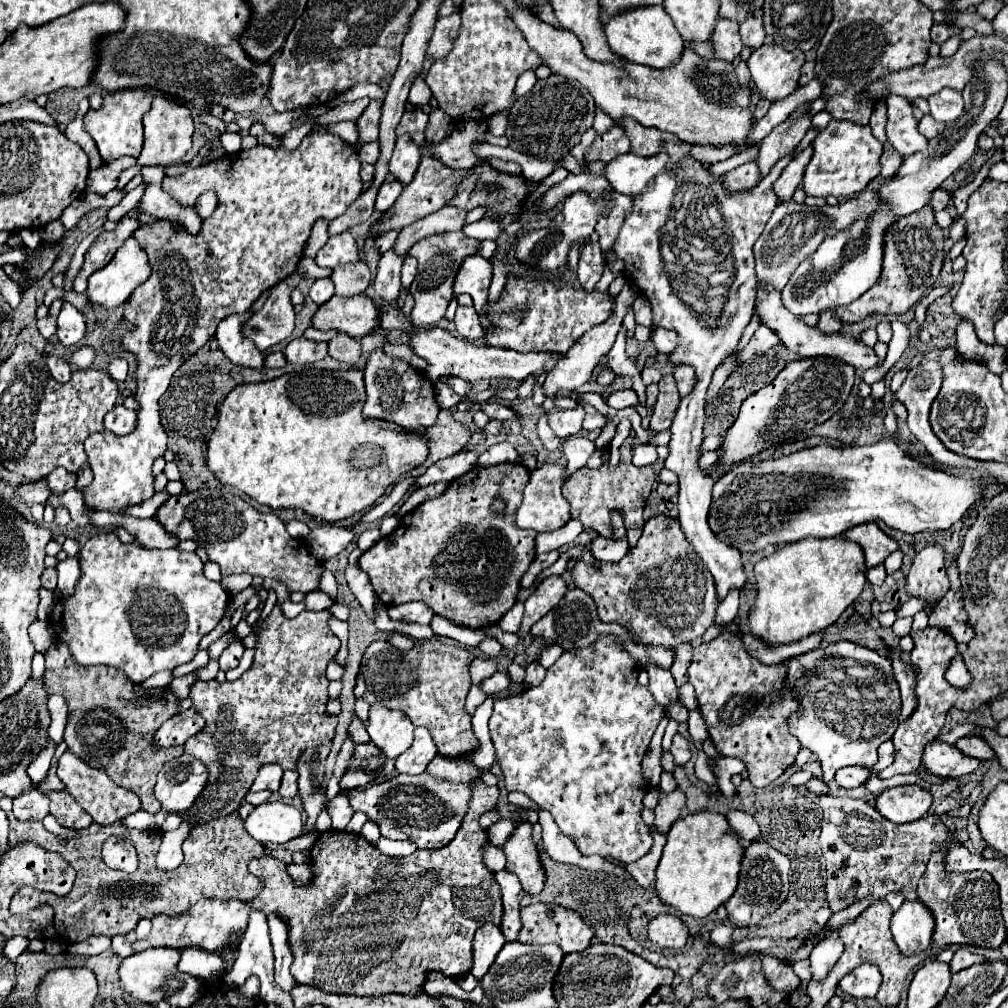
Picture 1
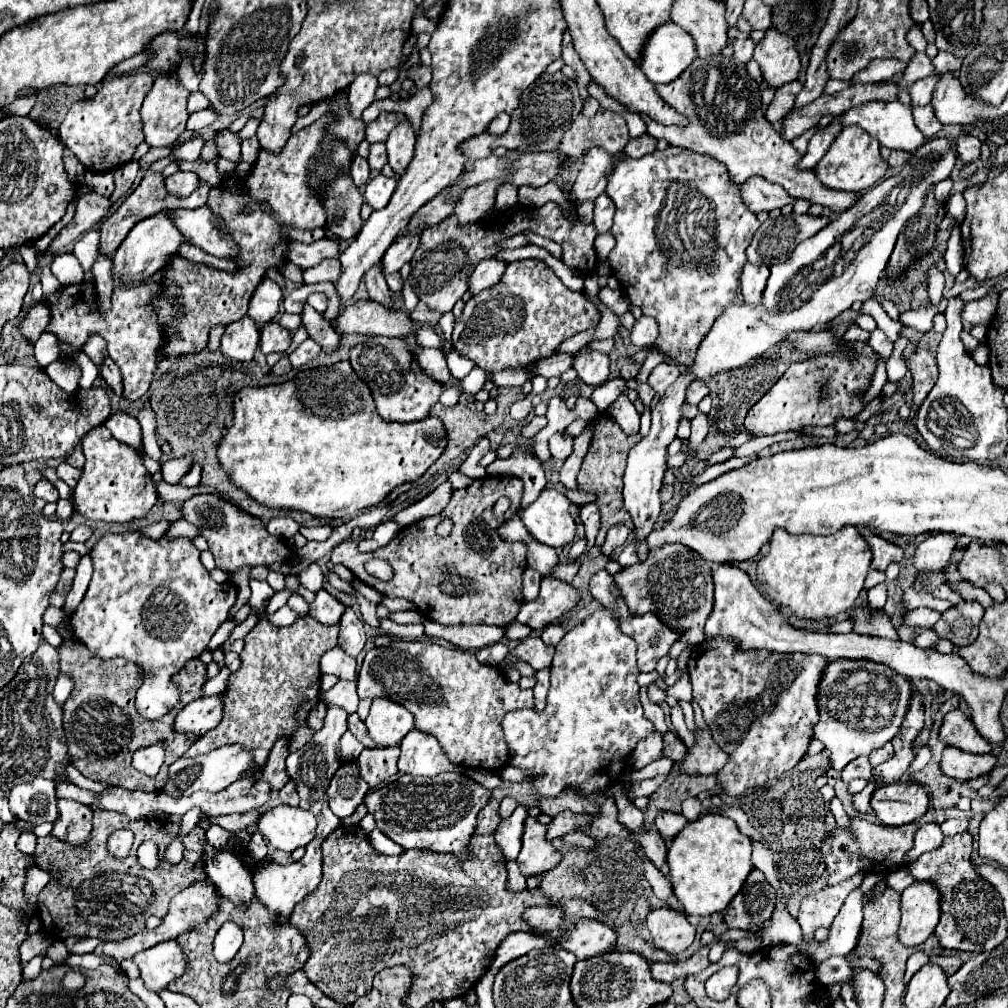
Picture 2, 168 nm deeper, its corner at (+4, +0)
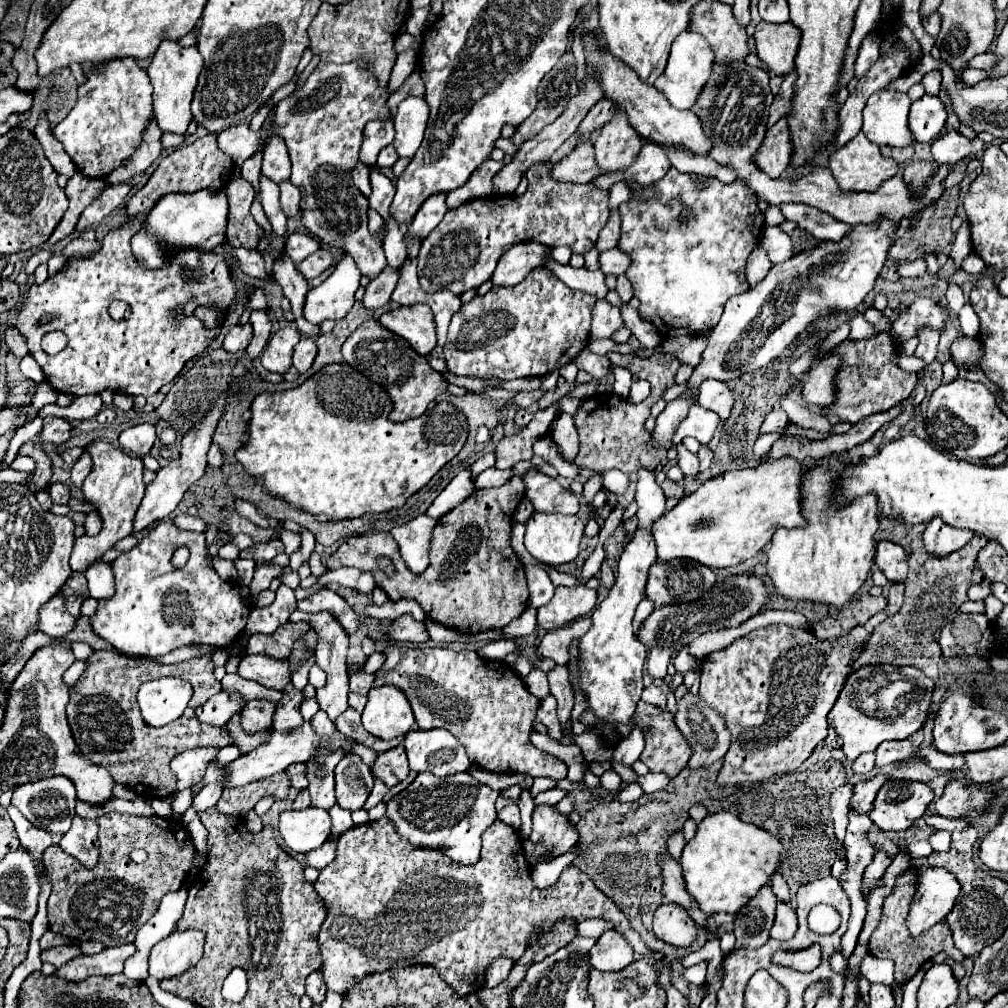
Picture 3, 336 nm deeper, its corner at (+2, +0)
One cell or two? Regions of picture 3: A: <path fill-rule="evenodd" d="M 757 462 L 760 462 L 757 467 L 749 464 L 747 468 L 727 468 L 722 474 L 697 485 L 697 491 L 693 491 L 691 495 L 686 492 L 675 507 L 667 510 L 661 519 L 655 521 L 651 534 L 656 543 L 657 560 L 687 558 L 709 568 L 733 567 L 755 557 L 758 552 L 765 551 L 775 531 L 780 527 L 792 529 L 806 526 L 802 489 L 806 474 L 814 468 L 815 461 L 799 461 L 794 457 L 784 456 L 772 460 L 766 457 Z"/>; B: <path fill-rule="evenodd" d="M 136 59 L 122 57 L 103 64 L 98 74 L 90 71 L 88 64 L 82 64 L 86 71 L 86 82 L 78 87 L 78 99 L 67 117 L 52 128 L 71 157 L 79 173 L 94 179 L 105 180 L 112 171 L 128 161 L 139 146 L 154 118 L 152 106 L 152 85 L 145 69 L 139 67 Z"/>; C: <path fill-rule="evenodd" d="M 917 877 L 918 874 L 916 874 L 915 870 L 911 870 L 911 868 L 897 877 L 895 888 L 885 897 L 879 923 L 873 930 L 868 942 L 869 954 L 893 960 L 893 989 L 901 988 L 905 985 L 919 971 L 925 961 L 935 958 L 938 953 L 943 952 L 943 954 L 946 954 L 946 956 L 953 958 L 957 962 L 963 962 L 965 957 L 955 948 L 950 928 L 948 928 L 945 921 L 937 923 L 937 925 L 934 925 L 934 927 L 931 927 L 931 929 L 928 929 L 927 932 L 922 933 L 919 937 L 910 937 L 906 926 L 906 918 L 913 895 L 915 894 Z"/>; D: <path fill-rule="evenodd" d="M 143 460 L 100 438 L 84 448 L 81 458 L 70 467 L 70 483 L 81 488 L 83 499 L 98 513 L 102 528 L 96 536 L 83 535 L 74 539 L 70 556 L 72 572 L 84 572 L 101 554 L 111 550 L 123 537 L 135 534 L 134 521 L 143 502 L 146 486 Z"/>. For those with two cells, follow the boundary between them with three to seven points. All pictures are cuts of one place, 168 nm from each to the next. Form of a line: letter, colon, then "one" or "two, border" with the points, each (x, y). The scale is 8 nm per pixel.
A: one
B: one
C: one
D: two, border (84, 452), (90, 456), (91, 467), (80, 487)

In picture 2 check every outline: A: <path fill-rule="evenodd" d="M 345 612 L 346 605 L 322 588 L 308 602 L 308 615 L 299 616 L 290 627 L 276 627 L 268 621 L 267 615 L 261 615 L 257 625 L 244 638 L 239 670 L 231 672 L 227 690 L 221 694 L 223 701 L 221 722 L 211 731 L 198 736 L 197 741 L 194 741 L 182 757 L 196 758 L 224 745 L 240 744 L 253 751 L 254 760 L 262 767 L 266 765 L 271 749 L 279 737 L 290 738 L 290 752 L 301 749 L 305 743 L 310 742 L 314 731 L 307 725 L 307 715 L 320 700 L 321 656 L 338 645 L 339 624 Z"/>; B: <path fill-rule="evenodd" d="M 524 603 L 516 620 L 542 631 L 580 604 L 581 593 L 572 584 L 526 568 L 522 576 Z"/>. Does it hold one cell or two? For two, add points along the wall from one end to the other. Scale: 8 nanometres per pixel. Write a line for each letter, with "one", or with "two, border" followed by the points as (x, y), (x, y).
A: two, border (308, 613), (322, 624), (338, 625)
B: two, border (543, 575), (538, 594), (531, 600), (524, 602)

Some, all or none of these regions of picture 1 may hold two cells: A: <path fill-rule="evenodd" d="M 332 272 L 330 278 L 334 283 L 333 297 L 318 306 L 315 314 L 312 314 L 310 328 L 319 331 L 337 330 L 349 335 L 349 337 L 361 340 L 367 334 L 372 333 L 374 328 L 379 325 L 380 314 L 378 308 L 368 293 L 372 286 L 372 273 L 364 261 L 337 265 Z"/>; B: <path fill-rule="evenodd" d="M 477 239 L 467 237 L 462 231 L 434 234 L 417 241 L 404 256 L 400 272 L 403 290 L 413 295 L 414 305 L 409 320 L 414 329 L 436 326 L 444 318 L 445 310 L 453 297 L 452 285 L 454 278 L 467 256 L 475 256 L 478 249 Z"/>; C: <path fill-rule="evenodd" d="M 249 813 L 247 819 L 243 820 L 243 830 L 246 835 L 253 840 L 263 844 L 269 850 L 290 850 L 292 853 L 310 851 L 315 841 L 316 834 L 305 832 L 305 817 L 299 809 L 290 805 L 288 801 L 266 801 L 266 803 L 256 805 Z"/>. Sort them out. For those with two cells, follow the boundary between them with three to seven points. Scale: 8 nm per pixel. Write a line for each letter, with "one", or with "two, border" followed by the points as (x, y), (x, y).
A: two, border (367, 293), (353, 294), (351, 296), (334, 294)
B: two, border (409, 254), (417, 260), (417, 269), (414, 279), (406, 290)
C: two, border (305, 832), (286, 842), (278, 844), (267, 842), (264, 845)

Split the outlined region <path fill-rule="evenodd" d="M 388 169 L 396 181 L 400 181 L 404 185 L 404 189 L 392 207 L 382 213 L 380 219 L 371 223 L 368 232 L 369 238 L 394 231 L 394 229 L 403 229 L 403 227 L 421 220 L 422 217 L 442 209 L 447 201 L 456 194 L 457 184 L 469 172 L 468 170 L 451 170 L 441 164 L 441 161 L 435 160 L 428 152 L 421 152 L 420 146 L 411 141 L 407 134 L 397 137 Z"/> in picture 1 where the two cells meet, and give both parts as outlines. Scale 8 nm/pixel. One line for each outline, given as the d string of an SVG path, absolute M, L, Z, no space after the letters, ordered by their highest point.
M407 134L397 137L388 169L396 181L404 186L412 181L421 162L420 146L411 141Z
M422 152L419 168L412 181L409 185L404 186L401 196L397 198L392 207L382 213L380 219L371 223L368 237L374 238L375 235L382 235L382 233L394 231L394 229L403 229L403 227L421 220L422 217L442 209L447 201L454 197L457 184L465 178L468 172L468 170L451 170L441 164L441 161L435 160L428 152Z

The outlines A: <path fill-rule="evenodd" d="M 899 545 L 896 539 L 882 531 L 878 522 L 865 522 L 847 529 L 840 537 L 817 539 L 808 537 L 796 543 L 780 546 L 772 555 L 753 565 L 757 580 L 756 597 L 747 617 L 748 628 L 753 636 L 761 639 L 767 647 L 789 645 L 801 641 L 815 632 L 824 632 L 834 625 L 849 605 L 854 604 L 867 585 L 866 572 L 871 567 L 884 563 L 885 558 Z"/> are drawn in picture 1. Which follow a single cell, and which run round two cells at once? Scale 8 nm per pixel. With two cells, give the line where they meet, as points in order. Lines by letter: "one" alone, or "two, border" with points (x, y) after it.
A: two, border (841, 536), (852, 540), (860, 547), (864, 564), (868, 568)

